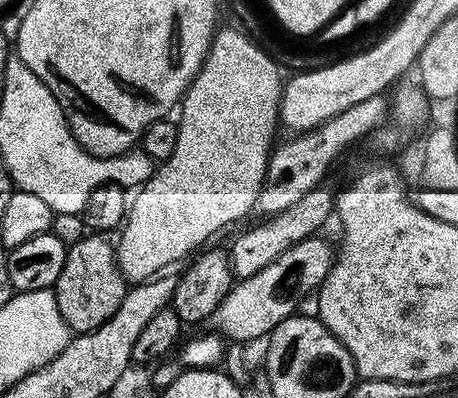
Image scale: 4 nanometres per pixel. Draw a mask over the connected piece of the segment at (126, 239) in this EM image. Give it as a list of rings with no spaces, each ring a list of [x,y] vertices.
[[[217,30],[208,56],[204,59],[204,64],[200,66],[199,73],[193,77],[192,83],[188,86],[187,91],[184,92],[183,100],[179,104],[178,111],[181,111],[180,128],[176,131],[176,144],[172,147],[172,156],[164,164],[160,163],[155,168],[148,183],[135,192],[136,200],[133,198],[130,206],[127,208],[127,216],[123,221],[122,230],[119,232],[119,235],[121,234],[120,243],[118,239],[118,242],[115,244],[116,263],[120,266],[120,272],[123,273],[125,279],[133,284],[138,284],[157,278],[161,273],[172,269],[175,263],[182,262],[187,255],[190,255],[189,257],[195,256],[205,246],[203,243],[207,239],[214,238],[223,227],[228,227],[231,223],[236,223],[239,219],[246,218],[252,209],[254,211],[259,201],[260,191],[263,189],[264,179],[267,177],[269,156],[274,150],[272,138],[276,135],[276,127],[278,128],[280,97],[282,94],[282,78],[280,79],[280,77],[282,77],[281,69],[276,67],[274,61],[267,59],[266,53],[262,49],[258,49],[258,45],[243,30]]]

